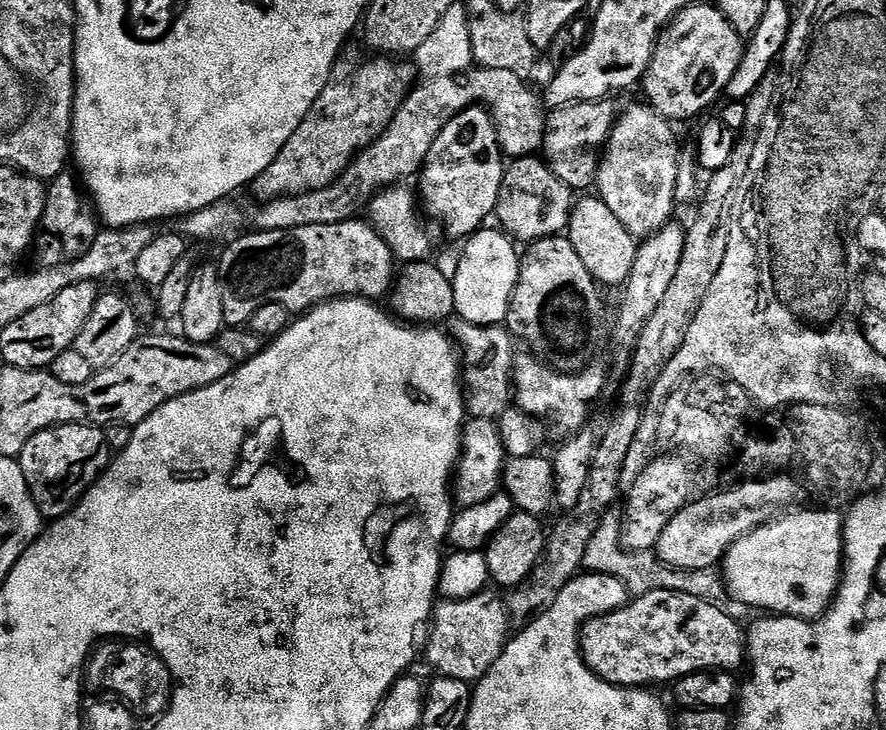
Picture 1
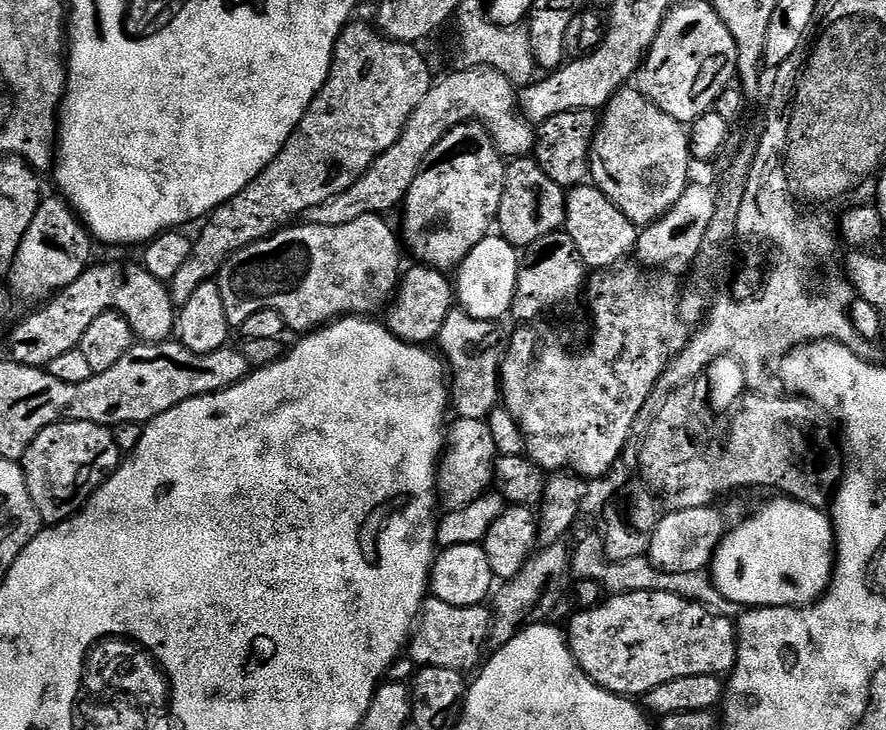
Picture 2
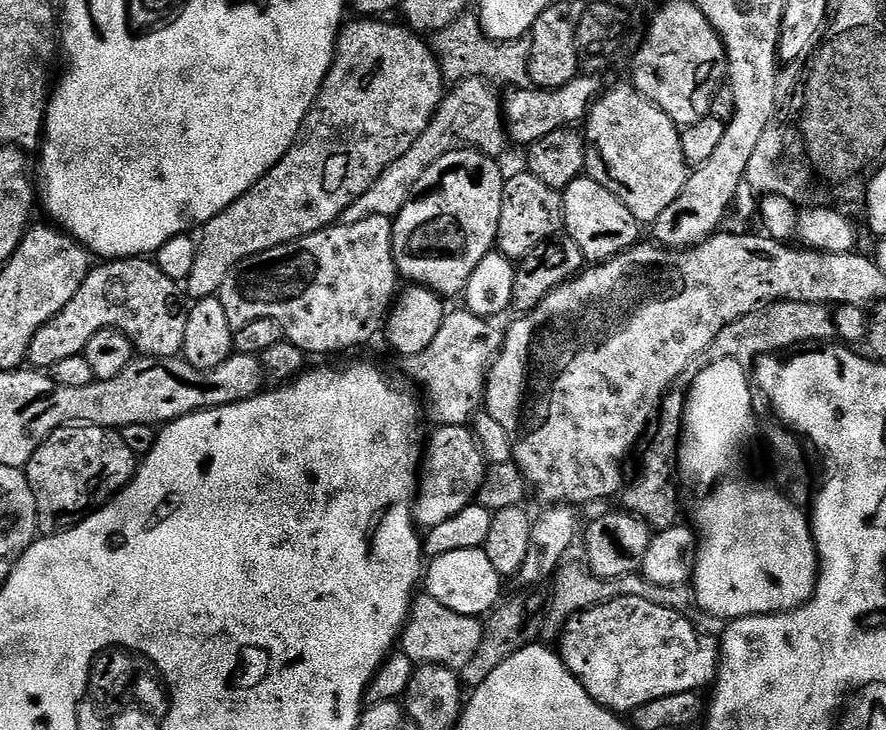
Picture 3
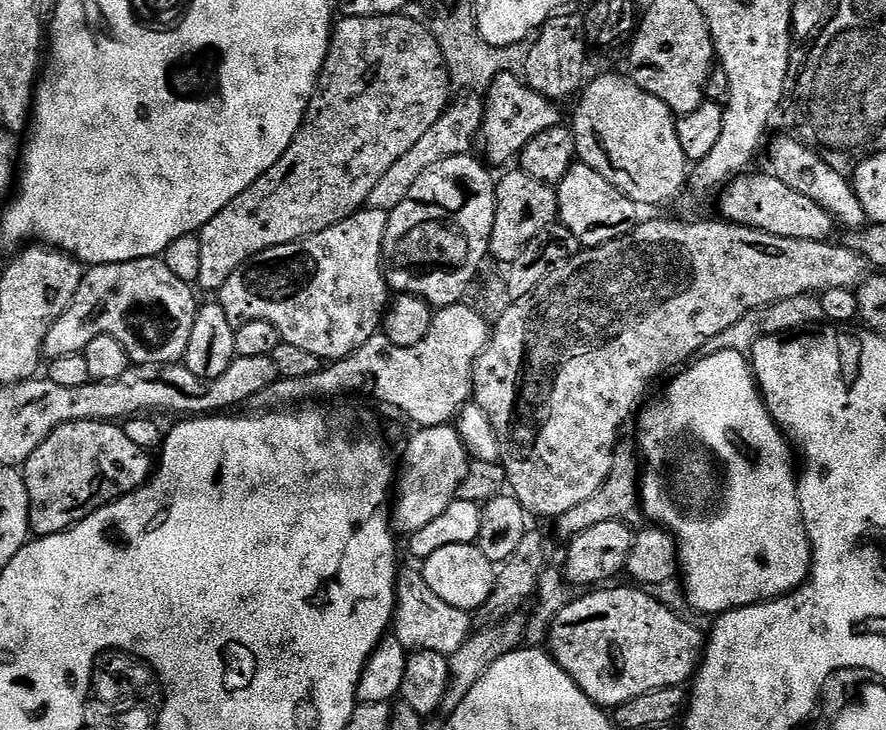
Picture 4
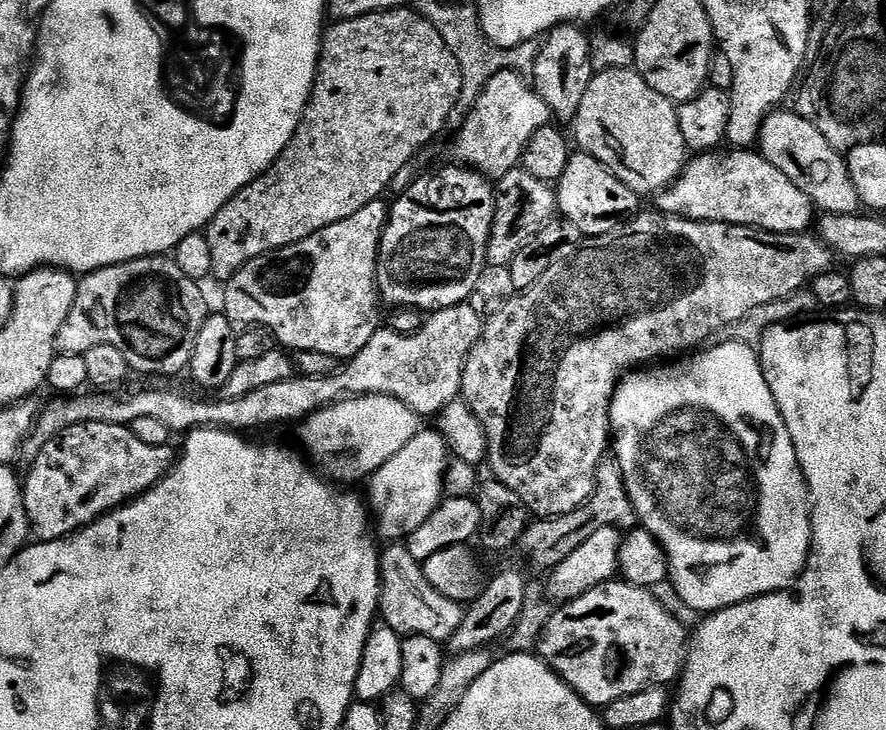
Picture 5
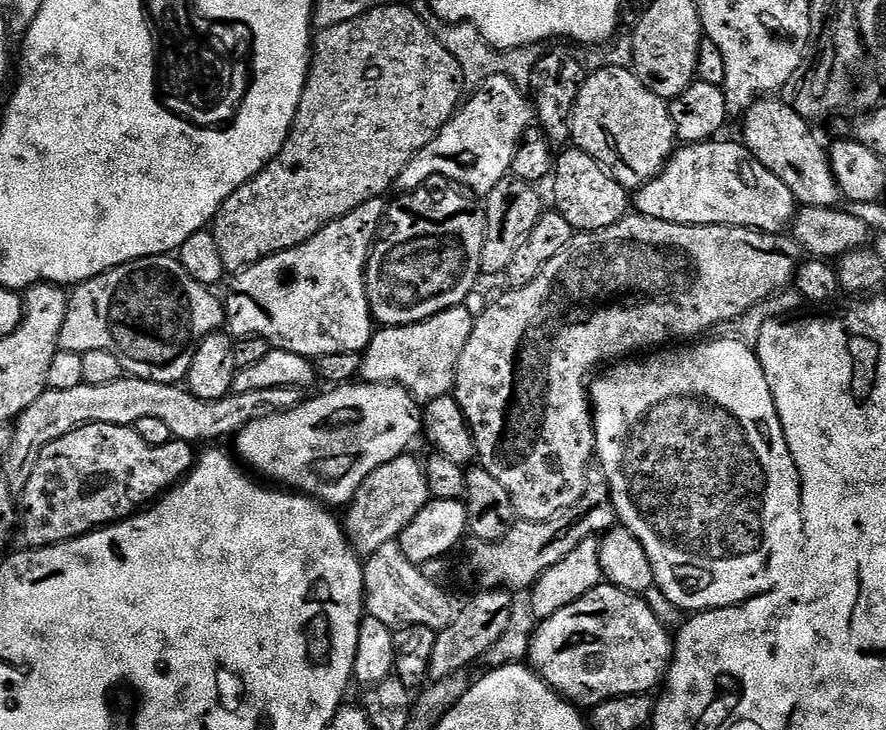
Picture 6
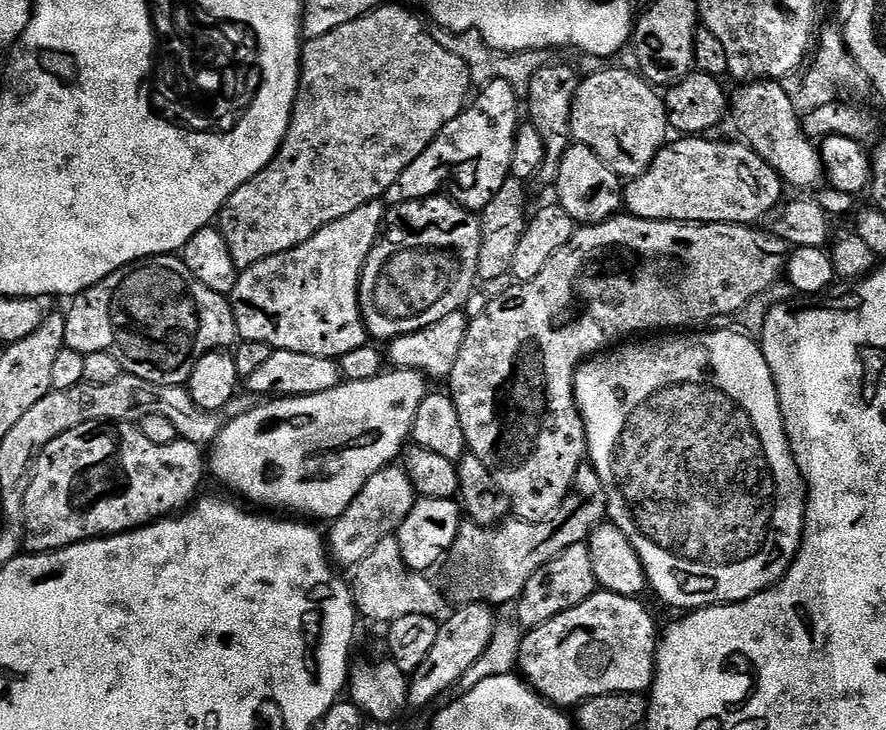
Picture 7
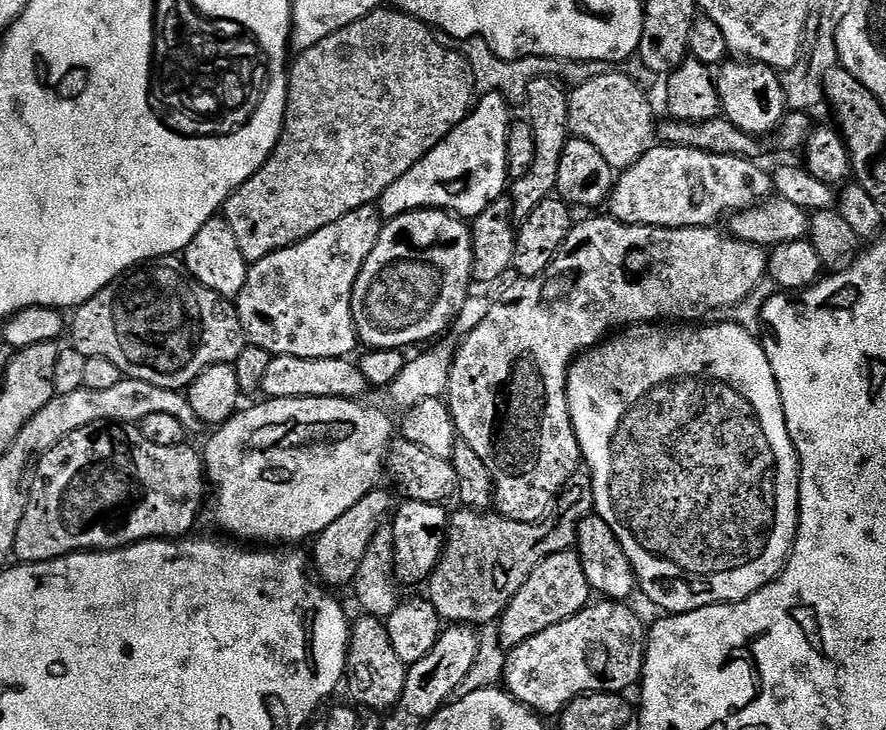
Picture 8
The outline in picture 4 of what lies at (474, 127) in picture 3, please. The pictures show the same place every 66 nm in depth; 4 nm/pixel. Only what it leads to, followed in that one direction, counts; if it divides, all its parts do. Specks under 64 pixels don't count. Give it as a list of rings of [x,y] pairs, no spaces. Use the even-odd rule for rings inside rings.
[[[464,94],[461,100],[453,99],[449,103],[442,118],[438,118],[438,122],[434,126],[430,126],[430,130],[426,130],[424,137],[407,154],[402,154],[402,158],[398,158],[398,162],[394,162],[394,166],[390,166],[390,170],[386,170],[386,174],[382,174],[382,182],[378,182],[378,186],[374,186],[374,194],[370,194],[367,207],[377,208],[387,213],[393,212],[410,194],[410,186],[414,186],[414,182],[418,182],[418,178],[422,178],[425,170],[430,170],[430,166],[434,166],[434,162],[442,162],[442,158],[463,156],[473,151],[472,143],[475,140],[477,143],[484,131],[486,107],[485,101],[481,97],[479,100],[476,96],[479,95]]]

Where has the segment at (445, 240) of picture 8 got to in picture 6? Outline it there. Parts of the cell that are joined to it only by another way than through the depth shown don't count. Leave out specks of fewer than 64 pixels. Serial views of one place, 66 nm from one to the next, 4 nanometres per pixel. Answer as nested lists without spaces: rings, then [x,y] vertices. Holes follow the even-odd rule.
[[[425,186],[417,190],[417,192],[406,192],[397,195],[393,204],[389,203],[386,208],[386,219],[378,233],[378,239],[372,245],[372,252],[368,256],[368,269],[364,275],[366,282],[366,298],[368,305],[372,311],[372,319],[377,325],[386,328],[397,328],[398,326],[406,326],[407,324],[417,324],[426,318],[430,318],[439,312],[445,312],[451,308],[461,307],[465,303],[464,300],[472,292],[472,287],[476,284],[476,279],[482,276],[480,259],[482,258],[482,246],[484,245],[484,235],[486,234],[486,226],[488,218],[483,207],[480,208],[475,204],[473,197],[467,191],[452,188],[432,188],[436,186]]]

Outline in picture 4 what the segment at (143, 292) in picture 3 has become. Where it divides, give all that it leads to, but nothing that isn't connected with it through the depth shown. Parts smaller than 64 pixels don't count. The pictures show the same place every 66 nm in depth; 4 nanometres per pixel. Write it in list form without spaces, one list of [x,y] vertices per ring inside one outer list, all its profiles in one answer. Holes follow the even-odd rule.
[[[155,256],[89,267],[82,286],[78,286],[78,294],[74,294],[74,302],[50,326],[44,339],[44,356],[53,360],[66,358],[66,354],[81,354],[94,338],[109,336],[122,342],[133,365],[183,361],[198,307],[192,291],[193,285],[182,282],[163,258]]]

